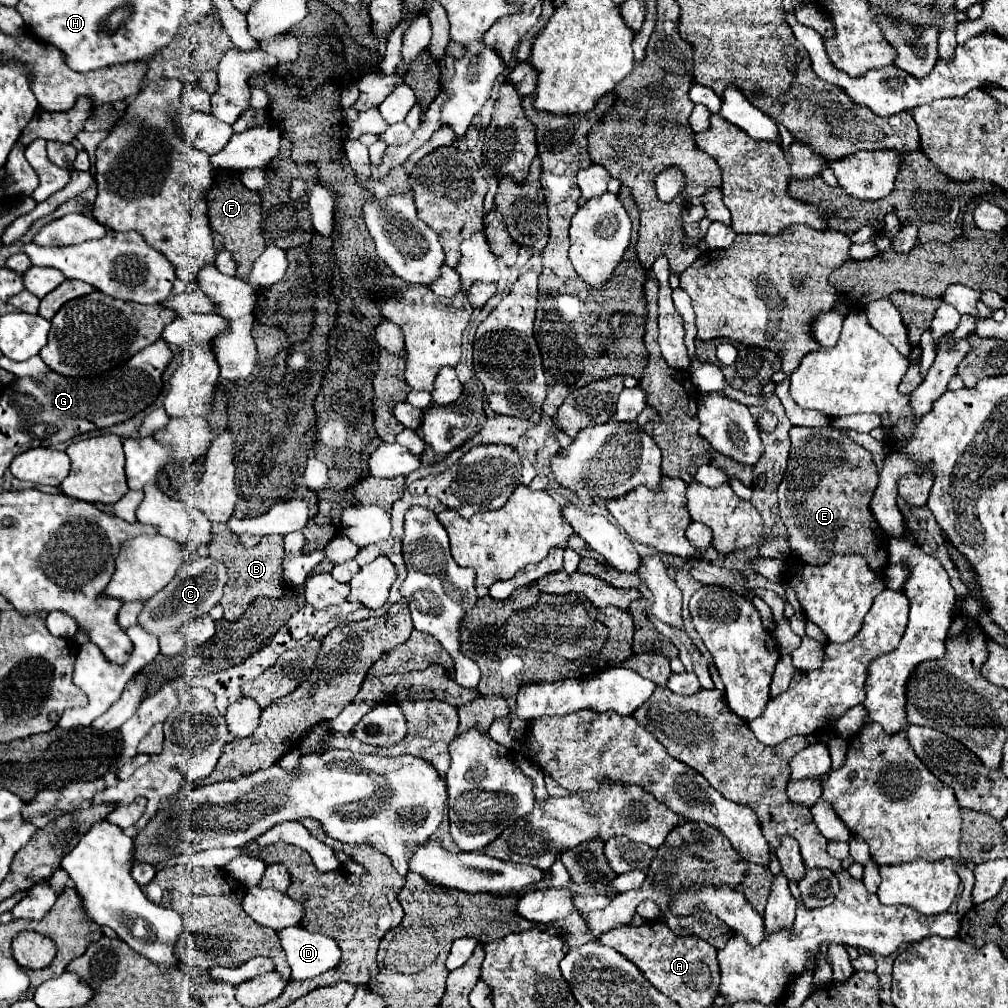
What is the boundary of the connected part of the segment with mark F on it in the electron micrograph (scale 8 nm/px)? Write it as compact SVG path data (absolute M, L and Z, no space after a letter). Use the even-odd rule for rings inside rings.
M226 170L216 172L214 184L210 191L206 193L206 203L208 203L208 217L210 217L210 227L212 231L220 233L224 237L224 247L232 253L238 269L236 277L244 279L250 277L250 269L254 265L254 259L264 253L266 241L260 229L262 221L262 205L260 205L260 195L244 187L240 181L239 175Z

